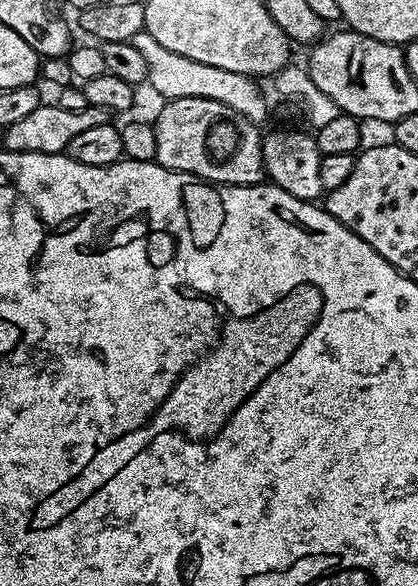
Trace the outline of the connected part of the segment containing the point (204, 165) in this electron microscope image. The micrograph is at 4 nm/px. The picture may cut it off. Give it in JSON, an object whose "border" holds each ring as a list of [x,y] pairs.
{"border":[[[176,98],[161,106],[158,120],[153,121],[157,163],[211,184],[248,186],[263,183],[266,171],[262,161],[263,133],[259,125],[244,118],[244,114],[236,114],[236,110],[224,106],[224,102],[212,102],[212,98]]]}

